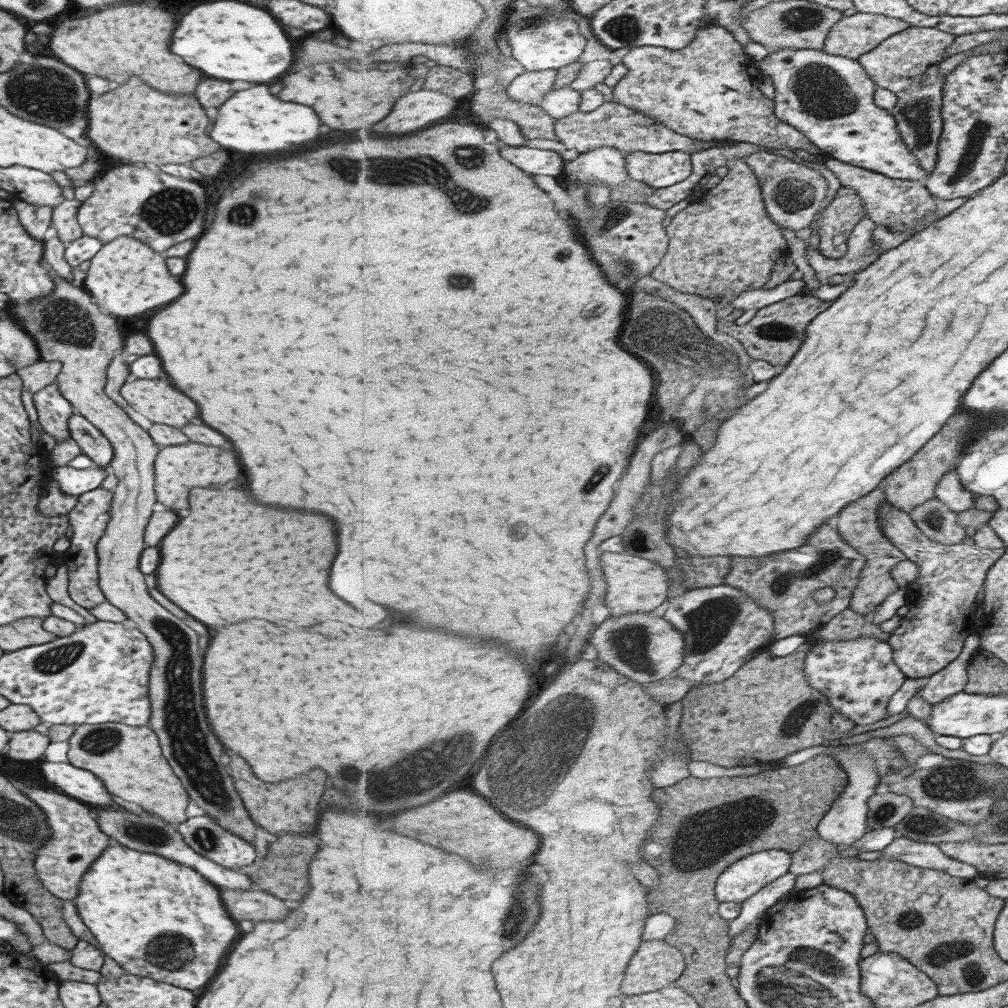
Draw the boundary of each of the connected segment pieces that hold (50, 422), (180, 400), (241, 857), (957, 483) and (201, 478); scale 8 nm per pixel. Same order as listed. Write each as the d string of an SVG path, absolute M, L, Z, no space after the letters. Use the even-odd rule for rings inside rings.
M53 382L32 394L37 420L42 430L52 436L55 443L69 437L68 418L75 412Z
M127 380L120 388L125 402L151 423L181 428L193 416L197 406L159 380Z
M207 815L186 818L177 826L177 832L191 850L218 866L238 870L251 866L255 860L253 845L228 833Z
M957 468L951 469L939 481L936 497L945 501L955 512L965 512L975 507L975 494L965 488Z
M187 442L177 446L160 447L154 458L153 472L154 494L157 496L157 502L167 506L169 510L181 510L187 508L187 494L193 486L217 488L219 484L233 480L239 474L239 466L235 454L229 450Z

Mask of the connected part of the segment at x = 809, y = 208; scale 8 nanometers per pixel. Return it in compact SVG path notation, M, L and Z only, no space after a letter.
M757 152L745 158L745 162L756 172L763 185L764 201L770 217L787 229L809 228L827 198L827 174L821 174L809 166L793 162L789 158L770 152Z

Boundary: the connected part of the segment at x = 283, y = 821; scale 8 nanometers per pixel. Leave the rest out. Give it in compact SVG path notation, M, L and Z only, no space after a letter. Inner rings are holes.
M235 754L231 756L229 770L231 770L233 788L253 823L276 836L279 834L296 835L298 832L315 830L317 800L321 798L323 784L325 784L325 772L323 770L315 768L315 770L311 770L299 778L287 780L287 782L278 781L274 785L265 783L265 788L263 788L263 786L259 786L259 780L255 782L255 778L251 778L251 770L247 770L247 768L249 768L247 762L243 762L239 756L235 756ZM291 788L297 788L297 790L291 790Z

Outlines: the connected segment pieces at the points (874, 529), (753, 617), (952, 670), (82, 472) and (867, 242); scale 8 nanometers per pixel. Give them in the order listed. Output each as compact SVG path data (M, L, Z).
M875 489L867 496L852 502L839 514L837 528L840 533L868 558L868 564L864 568L863 575L860 576L860 585L854 592L850 606L851 609L862 615L876 612L878 606L882 606L891 594L900 589L898 582L891 576L891 570L900 562L908 559L908 556L886 537L882 529L883 516L880 513L880 506L886 502L886 489Z
M727 584L697 588L681 594L674 593L674 597L669 598L669 601L670 606L663 616L686 635L686 662L680 666L676 676L688 680L691 686L703 682L713 684L713 682L727 680L735 676L750 660L768 655L768 648L761 648L761 646L765 646L774 638L776 629L774 614L752 599L743 589Z
M970 635L965 646L967 650L963 650L963 654L945 669L928 677L928 683L920 690L920 697L931 704L937 704L965 691L970 681L968 666L973 659L973 654L981 646L980 635Z
M92 464L85 469L75 469L72 467L55 467L52 479L58 482L61 492L68 495L80 495L88 490L99 487L101 481L108 475L107 468Z
M865 217L852 232L850 237L849 249L846 256L841 259L829 259L820 253L820 250L808 248L806 250L806 259L811 268L822 279L828 281L829 277L839 274L844 277L855 276L868 266L875 263L883 254L873 241L873 231L877 224Z

